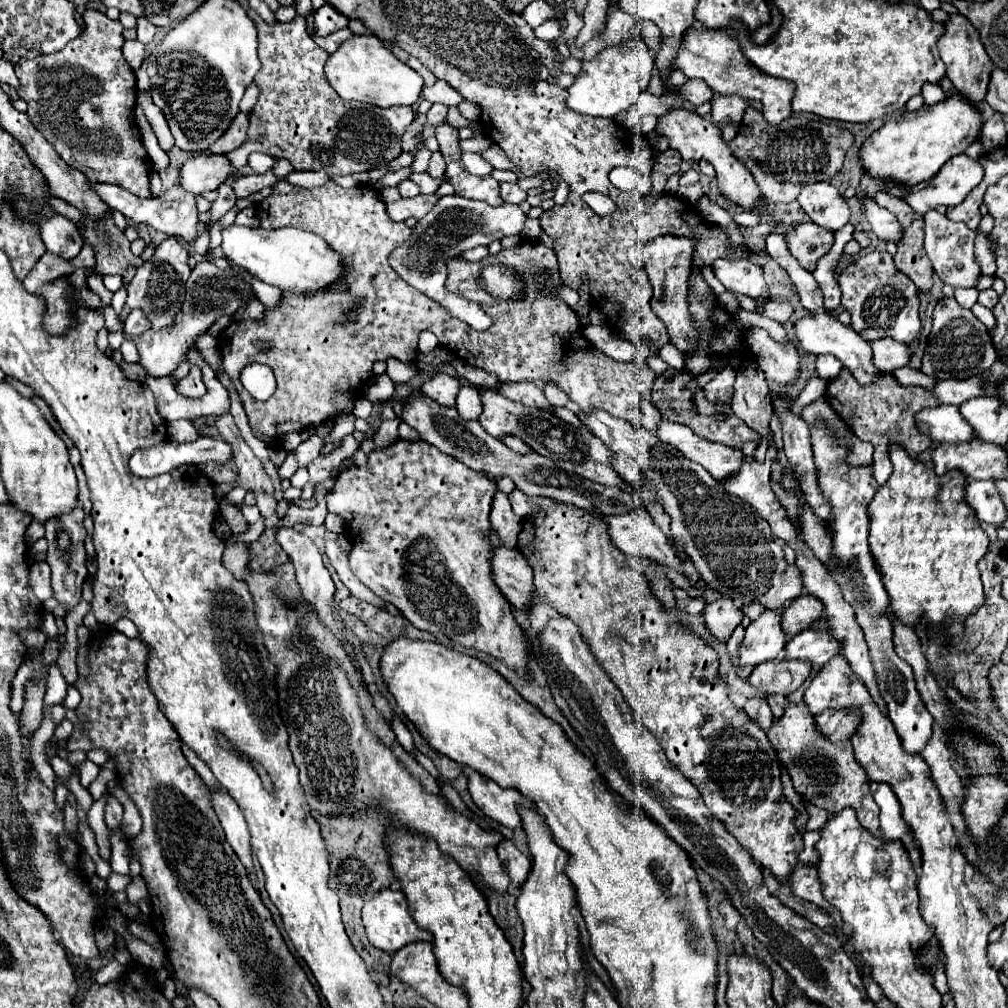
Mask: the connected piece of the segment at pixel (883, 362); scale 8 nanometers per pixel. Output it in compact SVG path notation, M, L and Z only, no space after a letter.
M883 338L883 340L869 340L867 344L871 344L873 350L873 364L875 368L883 370L883 372L893 372L899 366L905 366L909 362L909 348L905 344L899 344L891 338Z

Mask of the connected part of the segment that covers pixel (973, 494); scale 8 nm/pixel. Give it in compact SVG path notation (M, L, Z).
M977 480L965 486L965 502L973 508L979 522L989 522L999 526L1007 518L1005 504L995 488L993 480Z

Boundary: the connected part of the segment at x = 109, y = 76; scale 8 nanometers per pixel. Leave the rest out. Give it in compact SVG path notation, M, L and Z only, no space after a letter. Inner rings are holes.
M91 8L85 10L85 24L85 32L71 40L65 50L49 56L37 56L35 60L21 58L19 64L15 64L15 72L21 82L19 96L29 104L27 114L35 128L47 138L47 142L57 150L59 156L63 156L67 164L81 170L93 182L117 184L139 198L149 198L151 160L143 148L141 134L133 116L137 88L135 74L121 54L121 46L125 42L123 26L119 20L109 20L105 14Z

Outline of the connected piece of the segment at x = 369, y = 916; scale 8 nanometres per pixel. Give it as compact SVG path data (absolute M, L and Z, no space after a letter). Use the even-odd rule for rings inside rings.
M389 888L383 892L377 892L371 900L367 900L367 904L363 906L363 924L365 924L369 942L375 948L385 950L389 954L395 954L405 944L411 944L411 942L433 942L433 936L427 930L419 928L413 916L409 914L409 904L405 900L405 894L389 890Z

